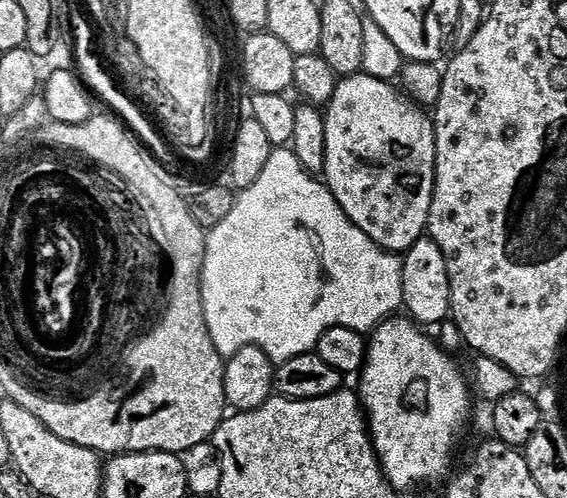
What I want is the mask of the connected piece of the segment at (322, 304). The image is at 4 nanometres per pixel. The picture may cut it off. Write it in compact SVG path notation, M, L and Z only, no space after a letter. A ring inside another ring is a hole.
M271 149L268 164L258 173L257 178L243 189L246 191L237 195L232 212L228 214L227 219L220 224L216 224L209 231L206 240L206 260L202 266L202 299L204 300L208 330L223 359L229 360L232 356L236 356L236 352L240 352L246 346L258 346L276 364L281 364L292 360L292 356L300 356L301 354L317 351L318 341L332 328L343 326L344 328L370 332L381 326L391 316L399 313L400 307L404 302L403 259L397 253L386 250L371 240L346 215L344 208L338 203L336 196L331 192L325 181L318 179L317 182L314 178L317 177L302 166L293 149Z

